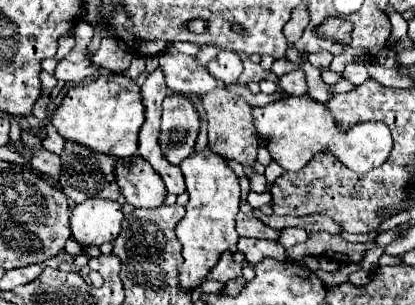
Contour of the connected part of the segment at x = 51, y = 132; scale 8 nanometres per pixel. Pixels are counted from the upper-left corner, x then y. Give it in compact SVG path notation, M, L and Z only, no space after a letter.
M51 122L44 124L47 131L47 138L43 140L43 146L50 152L60 155L64 149L64 138L58 134Z

